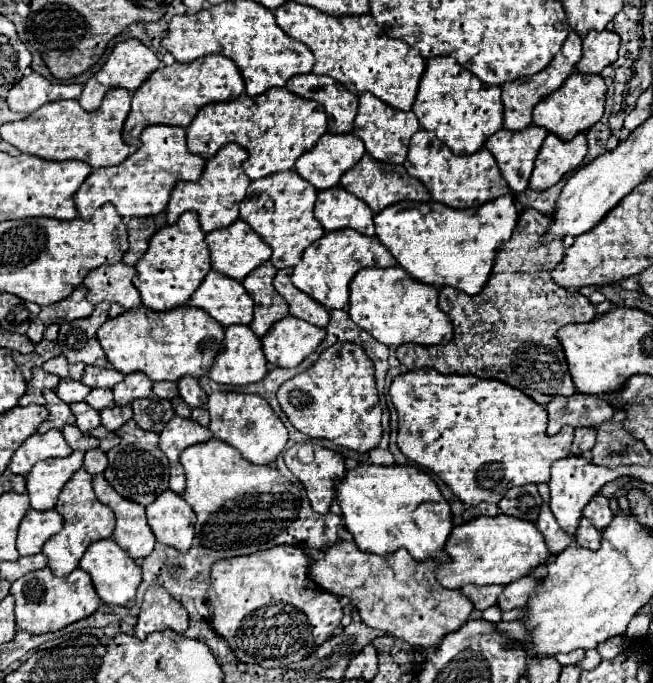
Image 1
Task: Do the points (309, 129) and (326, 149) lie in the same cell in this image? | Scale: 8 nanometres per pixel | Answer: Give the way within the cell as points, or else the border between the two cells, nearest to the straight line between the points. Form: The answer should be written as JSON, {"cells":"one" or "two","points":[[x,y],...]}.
{"cells":"two","points":[[294,169],[296,161],[303,154],[310,152],[315,147],[315,144],[318,144],[321,136],[328,131]]}

